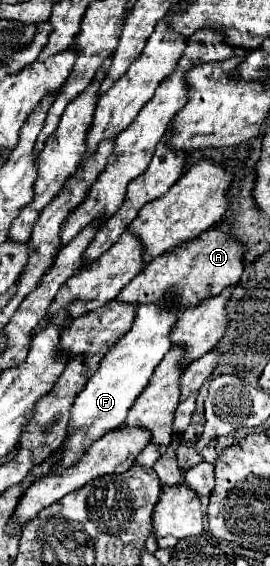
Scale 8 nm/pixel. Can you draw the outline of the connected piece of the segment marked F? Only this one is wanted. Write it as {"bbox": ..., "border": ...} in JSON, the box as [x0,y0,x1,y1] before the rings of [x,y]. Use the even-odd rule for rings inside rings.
{"bbox":[51,303,177,473],"border":[[[145,303],[137,309],[133,327],[129,333],[125,333],[115,347],[109,349],[109,353],[103,357],[99,369],[89,379],[87,387],[77,395],[75,405],[71,409],[71,421],[67,429],[65,439],[65,453],[63,459],[53,465],[51,473],[69,467],[77,463],[85,447],[89,447],[93,441],[97,441],[103,433],[115,429],[121,425],[127,417],[127,411],[135,403],[135,399],[145,391],[147,383],[151,381],[151,375],[157,367],[157,363],[163,359],[163,355],[171,349],[171,329],[177,323],[177,313],[167,311],[167,307],[155,307],[155,303]]]}

